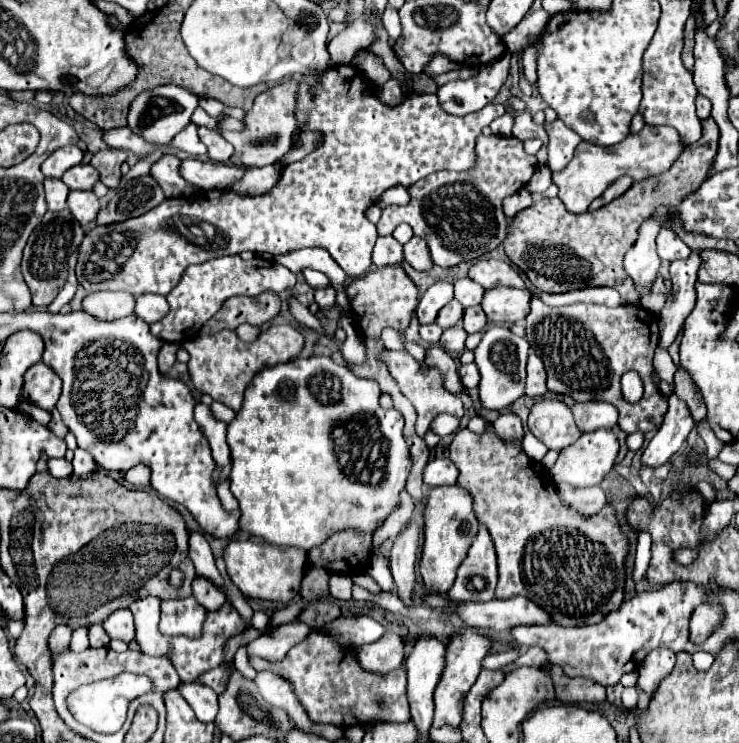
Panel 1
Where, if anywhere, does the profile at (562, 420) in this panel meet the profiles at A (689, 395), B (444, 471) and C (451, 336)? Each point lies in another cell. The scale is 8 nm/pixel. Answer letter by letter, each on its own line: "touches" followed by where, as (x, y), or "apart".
A: apart
B: apart
C: apart

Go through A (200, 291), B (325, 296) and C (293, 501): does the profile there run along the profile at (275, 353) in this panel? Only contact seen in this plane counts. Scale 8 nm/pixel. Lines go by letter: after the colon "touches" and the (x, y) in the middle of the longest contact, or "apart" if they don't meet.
A: touches (192, 338)
B: apart
C: touches (257, 373)

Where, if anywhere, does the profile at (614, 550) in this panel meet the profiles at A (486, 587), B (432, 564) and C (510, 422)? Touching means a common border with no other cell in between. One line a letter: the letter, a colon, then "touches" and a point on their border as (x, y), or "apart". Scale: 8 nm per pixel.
A: touches (495, 556)
B: touches (473, 501)
C: touches (499, 437)

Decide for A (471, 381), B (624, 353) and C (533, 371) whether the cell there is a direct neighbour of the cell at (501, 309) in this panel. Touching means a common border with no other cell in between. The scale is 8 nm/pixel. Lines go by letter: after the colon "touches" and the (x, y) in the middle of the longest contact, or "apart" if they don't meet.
A: apart
B: touches (529, 308)
C: apart

